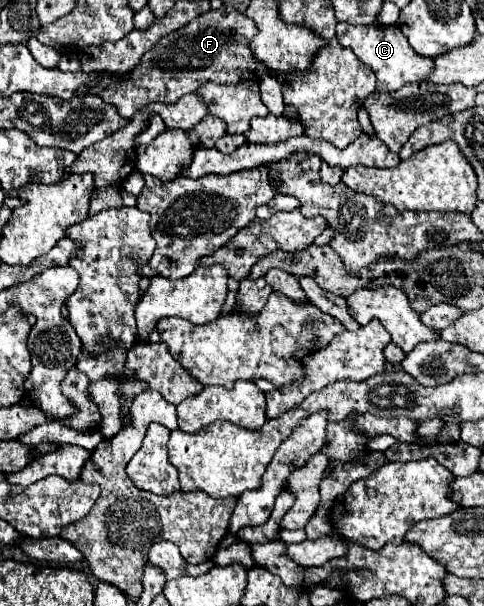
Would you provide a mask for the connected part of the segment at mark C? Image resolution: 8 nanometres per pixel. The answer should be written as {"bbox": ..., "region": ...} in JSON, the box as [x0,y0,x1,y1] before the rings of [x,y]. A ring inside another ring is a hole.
{"bbox":[337,23,435,93],"region":[[[339,23],[337,25],[337,39],[343,47],[349,47],[359,61],[363,61],[367,67],[373,69],[377,77],[377,91],[389,93],[401,89],[401,85],[407,83],[423,83],[427,81],[431,69],[435,69],[435,61],[429,57],[419,57],[407,37],[399,31],[397,25],[351,25],[351,23]]]}

